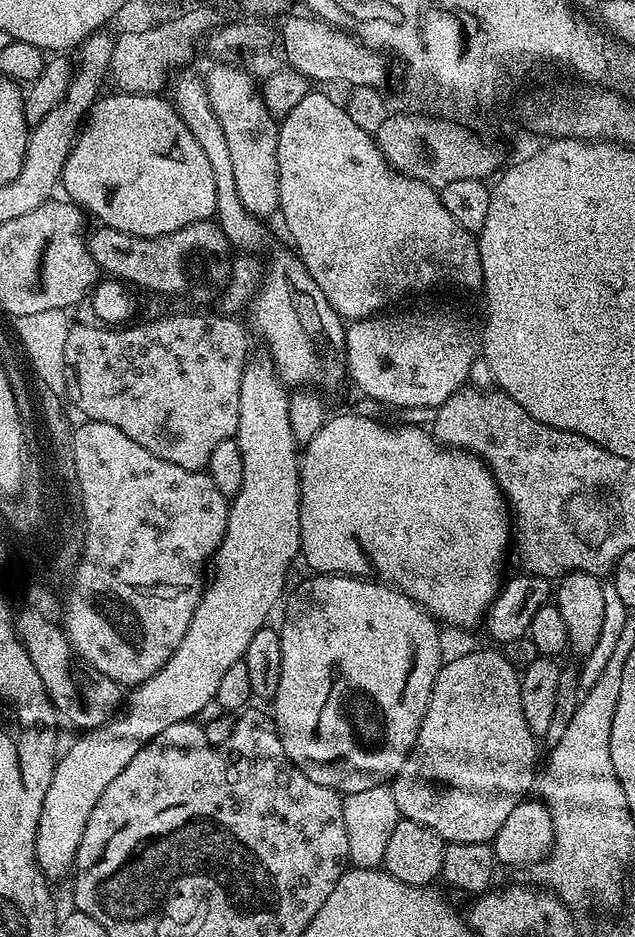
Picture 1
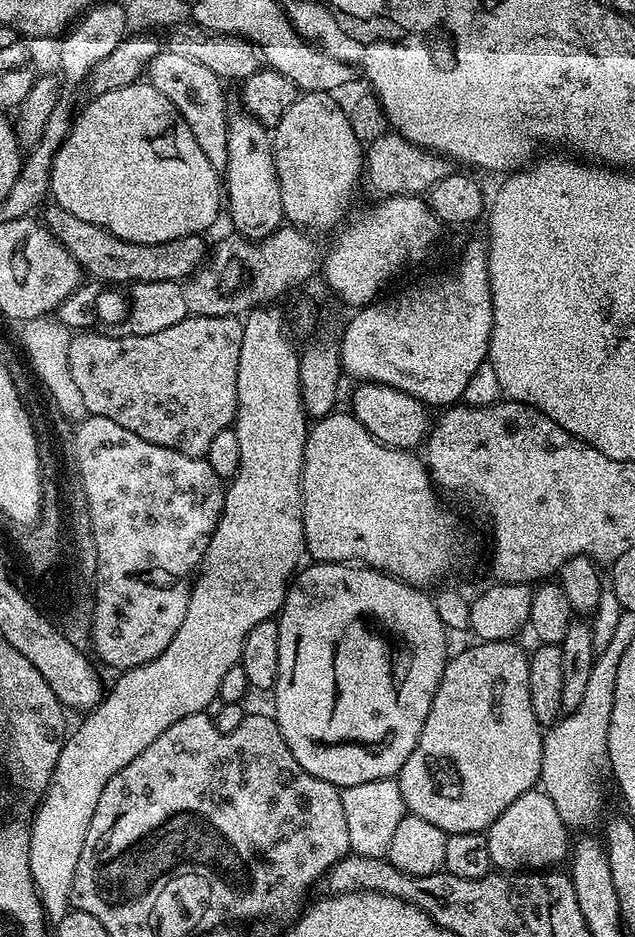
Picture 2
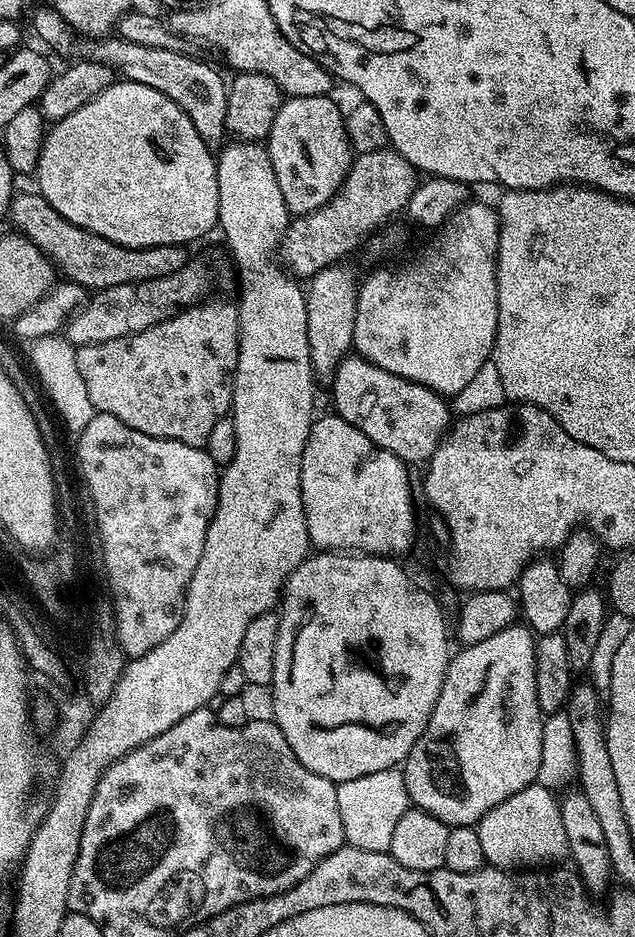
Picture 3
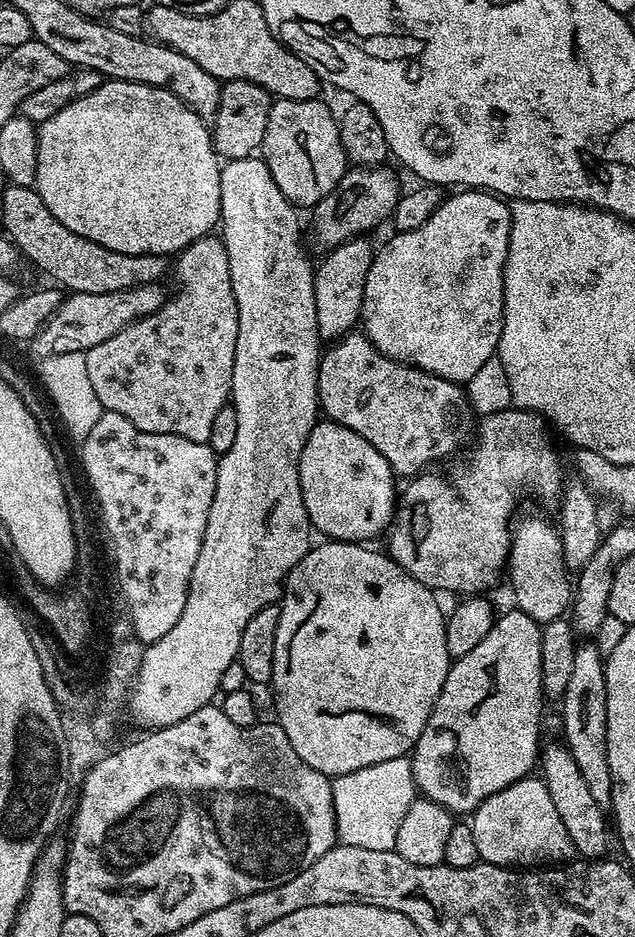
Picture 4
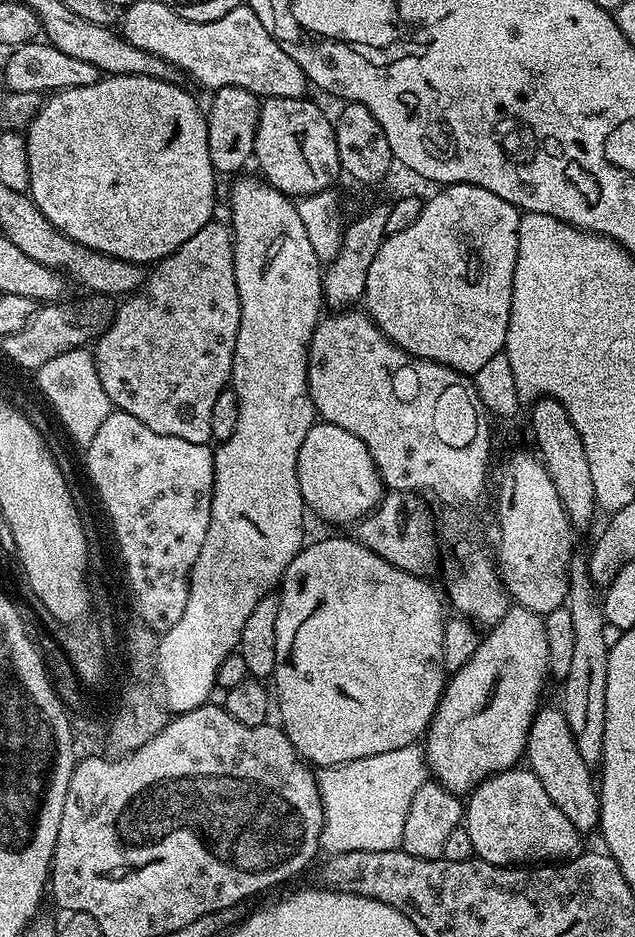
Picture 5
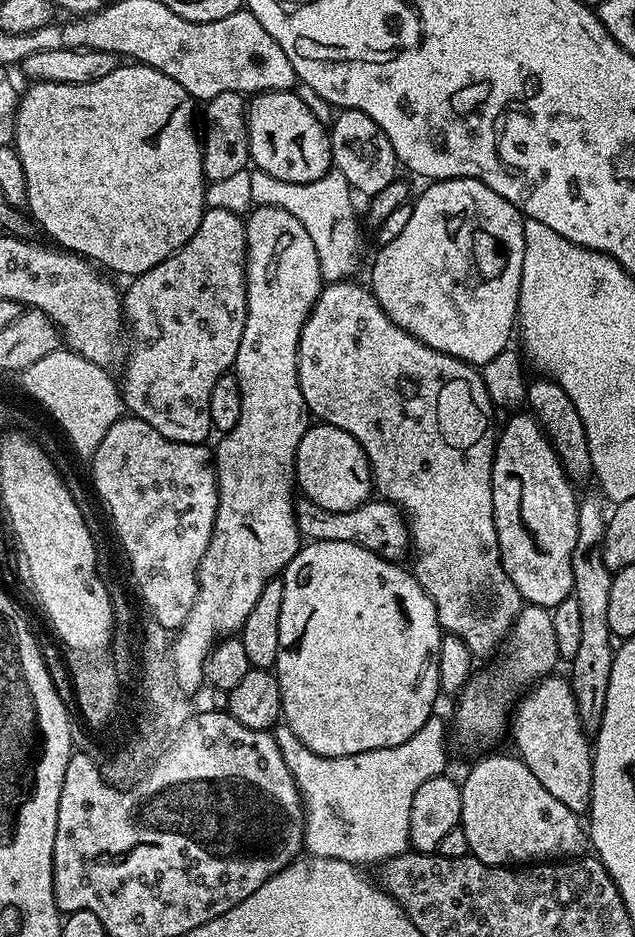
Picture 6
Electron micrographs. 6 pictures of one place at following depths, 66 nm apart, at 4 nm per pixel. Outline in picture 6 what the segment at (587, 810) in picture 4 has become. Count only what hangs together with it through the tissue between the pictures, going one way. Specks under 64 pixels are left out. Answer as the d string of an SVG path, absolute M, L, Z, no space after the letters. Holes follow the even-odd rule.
M549 674L519 697L510 716L510 733L516 743L515 755L546 786L546 791L566 810L587 813L592 789L592 749L574 702L571 683L557 674Z

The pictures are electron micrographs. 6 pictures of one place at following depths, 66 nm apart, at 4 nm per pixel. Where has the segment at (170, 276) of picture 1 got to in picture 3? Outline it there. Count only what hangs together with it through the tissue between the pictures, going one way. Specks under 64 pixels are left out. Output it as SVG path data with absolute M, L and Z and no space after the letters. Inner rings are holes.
M17 191L13 195L7 219L12 220L16 227L13 229L19 235L34 242L40 252L46 253L65 281L80 284L87 290L103 290L150 278L166 278L166 274L174 274L184 265L186 253L181 245L149 248L118 246L90 230L82 230L82 226L74 226L74 222L66 222L66 218L62 218L62 214L58 214L58 210L54 210L54 206L50 206L50 202L46 202L39 191L31 191Z

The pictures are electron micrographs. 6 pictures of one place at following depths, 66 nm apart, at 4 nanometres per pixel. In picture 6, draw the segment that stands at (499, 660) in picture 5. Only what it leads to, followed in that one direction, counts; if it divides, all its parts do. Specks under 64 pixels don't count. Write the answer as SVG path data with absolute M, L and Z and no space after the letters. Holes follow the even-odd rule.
M525 603L499 656L500 661L493 668L488 668L485 672L477 671L469 679L463 692L459 693L456 728L468 740L474 739L475 736L485 736L488 740L498 739L500 731L503 728L505 731L510 724L510 713L514 708L512 691L515 688L524 690L535 685L555 669L552 667L555 666L556 660L561 659L561 655L554 642L554 618L551 611L537 604Z

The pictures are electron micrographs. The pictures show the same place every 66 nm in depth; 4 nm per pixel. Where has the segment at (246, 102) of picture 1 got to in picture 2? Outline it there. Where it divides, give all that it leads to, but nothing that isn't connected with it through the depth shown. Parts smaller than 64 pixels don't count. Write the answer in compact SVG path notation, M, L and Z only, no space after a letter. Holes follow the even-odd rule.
M243 110L233 111L228 118L228 133L230 142L226 142L226 170L222 174L222 192L226 197L226 216L232 219L232 224L239 235L249 241L263 240L272 235L277 228L285 223L282 210L282 190L278 182L278 170L272 153L272 137L269 129L258 123L253 116Z

